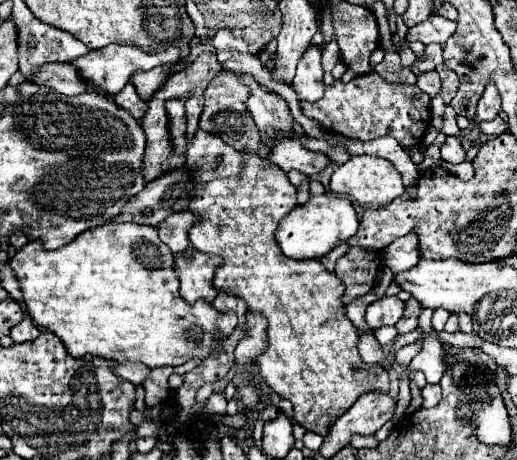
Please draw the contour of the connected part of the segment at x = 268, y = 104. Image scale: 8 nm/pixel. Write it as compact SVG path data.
M238 72L236 76L240 78L242 84L246 84L252 90L250 98L246 100L246 108L250 110L260 130L262 146L270 146L268 140L276 138L278 132L292 130L292 114L288 110L288 104L280 94L264 90L250 74Z

